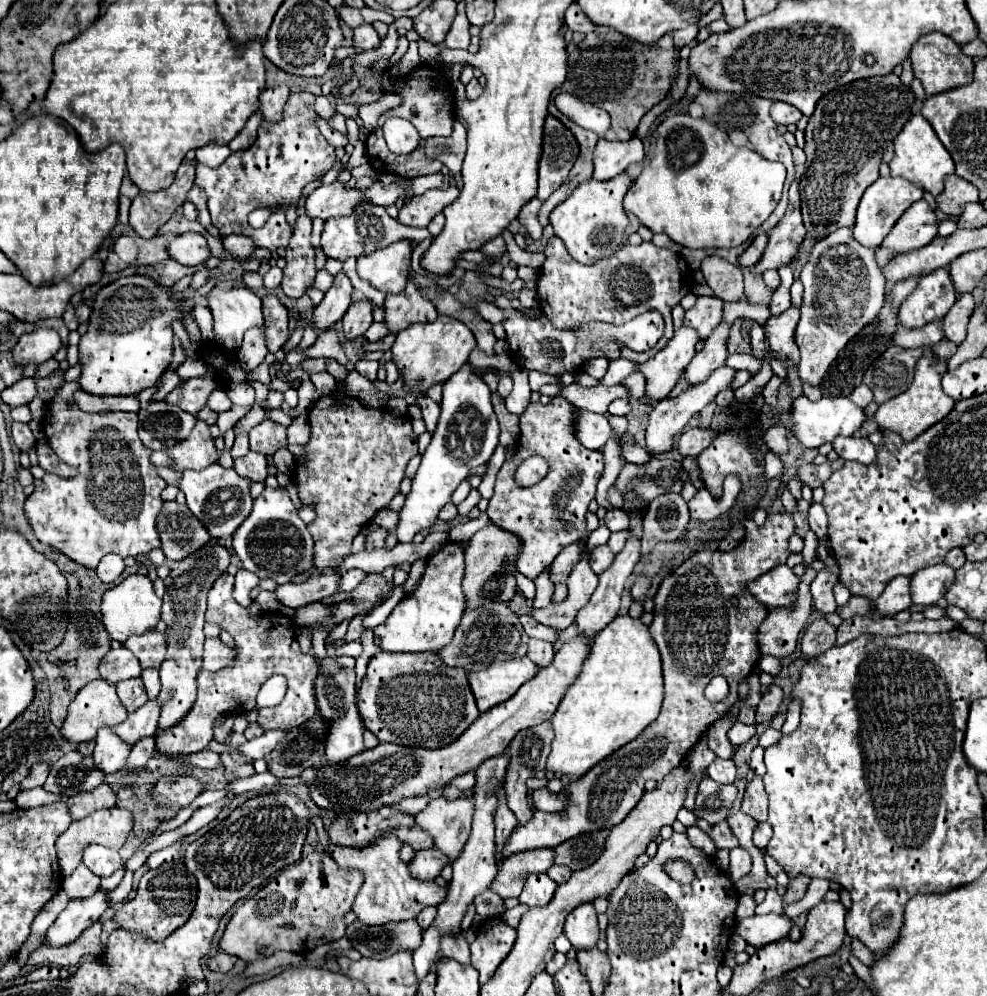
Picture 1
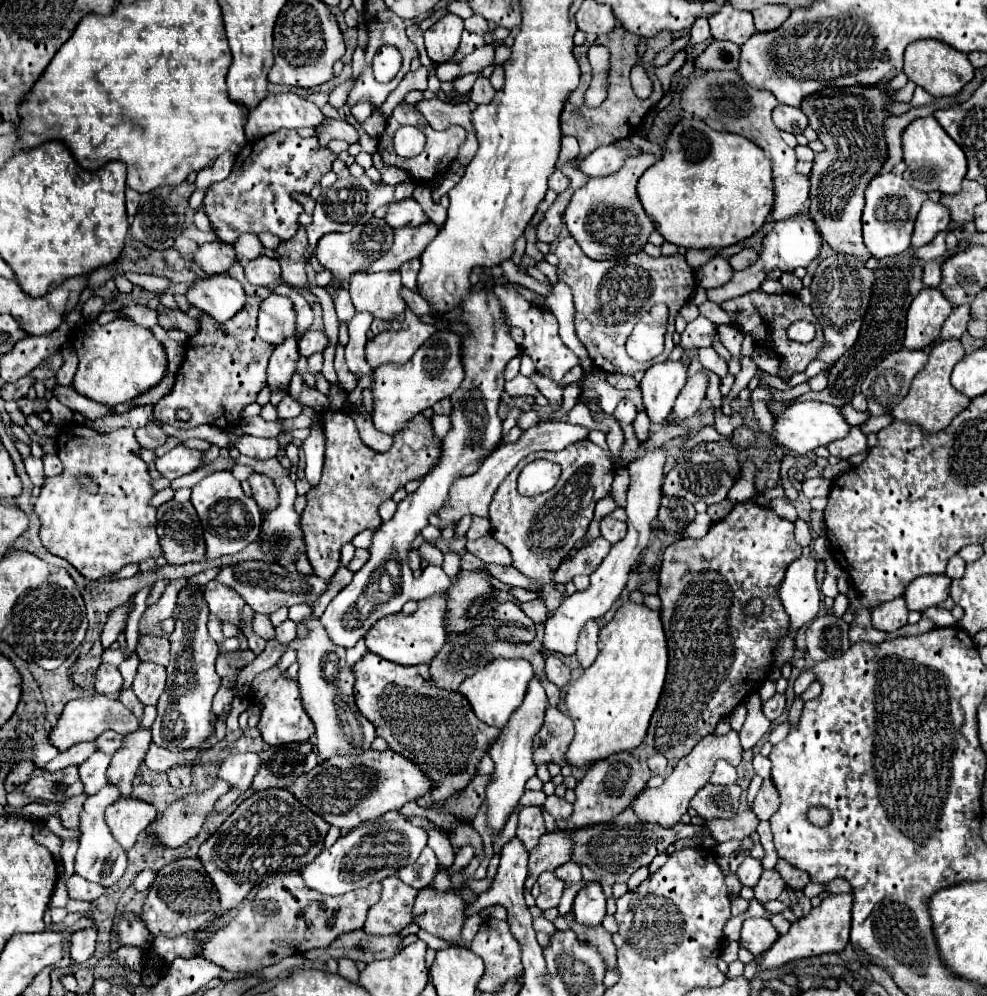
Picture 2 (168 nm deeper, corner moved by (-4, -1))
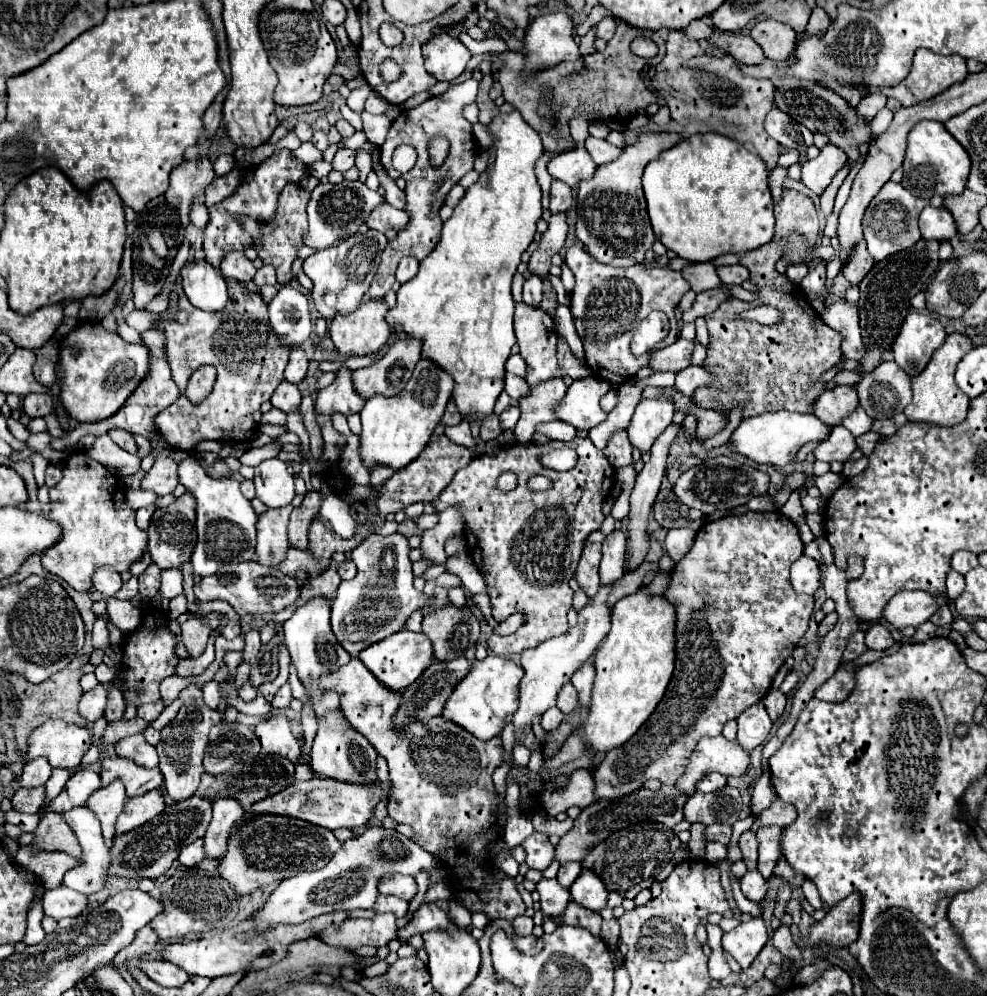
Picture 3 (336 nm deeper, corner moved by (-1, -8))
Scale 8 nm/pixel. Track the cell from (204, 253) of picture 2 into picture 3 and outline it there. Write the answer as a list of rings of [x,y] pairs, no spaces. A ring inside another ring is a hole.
[[[227,253],[221,261],[221,273],[225,279],[235,279],[235,281],[241,281],[241,283],[247,283],[247,281],[253,281],[255,277],[255,267],[253,263],[245,257],[245,253]]]

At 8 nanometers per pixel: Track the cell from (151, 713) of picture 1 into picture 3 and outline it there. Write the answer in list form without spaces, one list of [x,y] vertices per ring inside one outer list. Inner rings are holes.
[[[113,781],[111,785],[97,789],[85,803],[85,807],[89,807],[97,815],[97,819],[101,823],[101,835],[105,835],[107,843],[111,843],[115,837],[115,821],[123,809],[125,801],[127,801],[127,797],[125,797],[123,783]]]

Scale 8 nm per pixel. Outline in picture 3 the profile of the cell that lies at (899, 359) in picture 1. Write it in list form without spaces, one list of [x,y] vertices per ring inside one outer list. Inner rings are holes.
[[[895,361],[877,365],[857,385],[859,405],[873,419],[891,419],[911,403],[911,379]]]

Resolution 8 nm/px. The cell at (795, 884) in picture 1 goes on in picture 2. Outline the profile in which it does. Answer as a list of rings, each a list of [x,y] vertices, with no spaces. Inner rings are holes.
[[[782,858],[778,860],[776,870],[778,870],[780,876],[784,878],[784,882],[786,882],[790,888],[794,888],[794,890],[802,890],[802,888],[810,882],[810,876],[808,876],[806,872],[802,872],[802,870],[798,870],[798,868],[794,868],[794,866],[790,866],[790,864],[784,862]]]

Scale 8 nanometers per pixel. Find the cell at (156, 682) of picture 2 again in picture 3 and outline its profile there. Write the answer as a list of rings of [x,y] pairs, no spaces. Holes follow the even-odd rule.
[[[163,701],[151,703],[151,705],[141,705],[141,707],[137,707],[137,717],[145,719],[147,723],[151,723],[151,721],[155,721],[159,717],[161,711],[163,711]]]

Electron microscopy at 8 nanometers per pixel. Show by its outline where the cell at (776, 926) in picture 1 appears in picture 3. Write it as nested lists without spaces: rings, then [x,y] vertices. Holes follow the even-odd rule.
[[[751,919],[739,923],[733,931],[723,933],[723,949],[729,953],[741,967],[749,967],[767,943],[767,927],[763,919]]]

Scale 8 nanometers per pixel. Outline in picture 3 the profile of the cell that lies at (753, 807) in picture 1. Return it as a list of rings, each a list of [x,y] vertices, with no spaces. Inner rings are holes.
[[[781,799],[773,801],[769,809],[765,809],[761,815],[757,815],[757,825],[779,825],[787,827],[797,819],[797,809],[789,803],[783,803]]]

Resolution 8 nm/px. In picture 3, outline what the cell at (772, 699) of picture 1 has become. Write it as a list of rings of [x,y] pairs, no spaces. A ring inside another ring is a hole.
[[[771,689],[769,693],[767,693],[767,697],[763,699],[763,703],[765,703],[765,709],[767,709],[767,713],[769,713],[769,717],[773,719],[773,721],[777,721],[781,715],[783,715],[783,711],[785,711],[785,695],[779,691],[779,689]]]

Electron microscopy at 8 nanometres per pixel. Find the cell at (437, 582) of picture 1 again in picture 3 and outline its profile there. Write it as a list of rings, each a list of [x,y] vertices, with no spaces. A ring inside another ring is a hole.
[[[407,629],[379,641],[379,643],[369,645],[359,655],[361,663],[379,679],[381,685],[389,687],[391,691],[403,691],[407,685],[411,685],[423,673],[423,669],[431,663],[431,657],[433,657],[433,647],[431,647],[429,639],[421,633],[413,633]]]

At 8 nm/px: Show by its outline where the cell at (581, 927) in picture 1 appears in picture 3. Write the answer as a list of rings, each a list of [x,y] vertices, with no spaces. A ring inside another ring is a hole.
[[[581,871],[581,875],[575,879],[575,883],[569,891],[571,891],[571,897],[575,903],[579,903],[591,911],[601,911],[603,907],[607,907],[609,891],[601,883],[601,879],[597,879],[597,875],[593,875],[591,871]]]

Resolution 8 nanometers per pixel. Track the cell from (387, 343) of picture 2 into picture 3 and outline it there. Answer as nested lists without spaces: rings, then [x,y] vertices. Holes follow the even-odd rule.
[[[411,337],[399,339],[377,363],[367,369],[353,371],[353,389],[363,399],[371,399],[373,395],[399,395],[405,389],[405,383],[411,379],[419,359],[421,343]]]

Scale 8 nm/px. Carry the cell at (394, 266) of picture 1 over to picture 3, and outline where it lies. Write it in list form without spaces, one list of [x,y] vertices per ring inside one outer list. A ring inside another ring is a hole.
[[[371,299],[369,303],[361,303],[353,313],[349,315],[337,315],[331,321],[329,327],[329,337],[335,345],[335,351],[341,355],[357,355],[357,357],[365,357],[371,353],[377,353],[389,339],[389,325],[385,321],[385,313],[387,313],[387,303],[385,301],[377,301]]]

